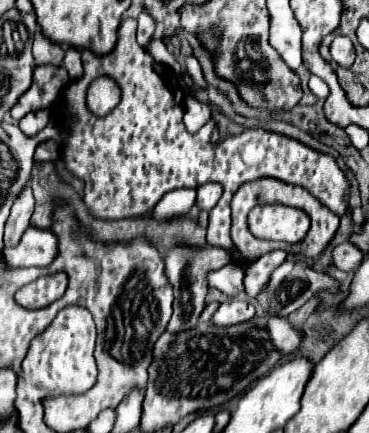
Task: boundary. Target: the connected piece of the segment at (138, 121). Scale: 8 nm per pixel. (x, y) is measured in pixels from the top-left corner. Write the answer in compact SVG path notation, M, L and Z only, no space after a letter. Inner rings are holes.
M136 19L122 21L122 25L118 27L116 47L110 53L98 55L90 49L82 49L82 63L84 63L84 75L64 89L60 101L54 105L54 119L62 123L62 129L68 135L68 139L64 143L62 159L66 163L66 169L74 177L80 177L84 181L84 203L92 217L98 217L98 219L144 217L154 209L154 205L168 191L174 191L178 187L200 187L208 181L216 181L224 187L224 193L222 193L220 201L216 203L216 207L210 211L206 241L212 247L222 247L222 249L230 251L232 263L240 263L242 269L248 269L256 263L256 259L250 259L244 263L242 255L238 253L238 249L234 249L232 239L230 239L230 227L232 227L230 201L242 183L260 177L274 177L286 183L306 187L314 197L318 197L330 211L334 211L340 217L350 211L350 181L348 181L346 173L338 167L336 159L328 153L320 153L320 151L300 143L298 139L292 139L284 133L274 133L274 131L268 131L262 127L260 129L250 127L238 135L228 135L222 141L212 143L210 137L216 127L216 123L212 119L198 133L194 133L194 135L188 133L182 123L182 113L184 113L182 89L178 85L168 87L164 75L158 73L158 67L156 67L156 61L152 59L152 55L136 43ZM102 75L110 75L112 79L116 79L116 83L122 89L122 101L104 119L94 117L86 107L86 91L88 91L90 83Z

